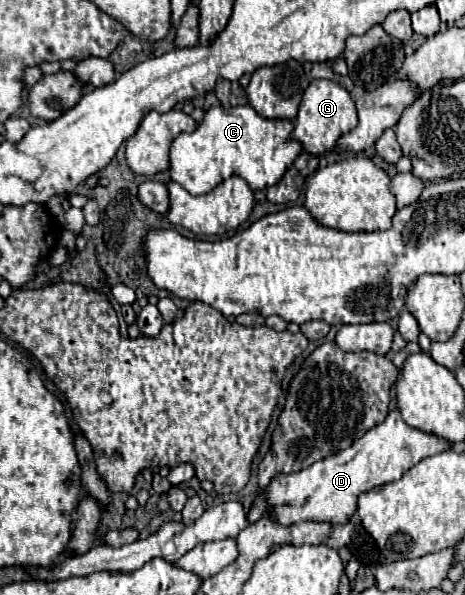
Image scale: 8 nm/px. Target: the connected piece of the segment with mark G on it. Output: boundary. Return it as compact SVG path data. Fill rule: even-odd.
M316 79L304 91L298 115L294 119L296 127L292 131L292 139L300 141L304 151L310 151L312 155L320 155L324 151L332 151L340 135L354 129L356 123L358 123L356 105L350 93L346 91L346 87L330 79Z

